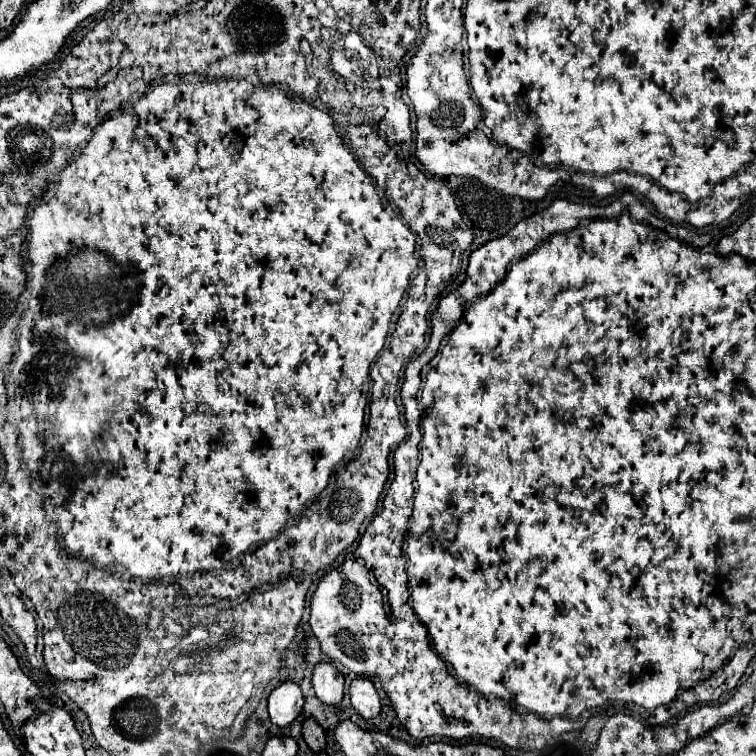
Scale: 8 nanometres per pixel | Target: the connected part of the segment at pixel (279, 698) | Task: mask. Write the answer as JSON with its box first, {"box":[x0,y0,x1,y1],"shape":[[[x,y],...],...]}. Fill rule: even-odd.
{"box":[268,682,304,728],"shape":[[[284,682],[268,698],[268,712],[272,724],[280,728],[290,728],[292,722],[304,710],[304,696],[298,684]]]}

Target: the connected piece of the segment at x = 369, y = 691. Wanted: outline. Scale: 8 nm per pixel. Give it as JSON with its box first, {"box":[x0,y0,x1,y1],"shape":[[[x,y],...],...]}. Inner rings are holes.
{"box":[350,678,380,718],"shape":[[[358,678],[350,684],[350,700],[356,712],[364,718],[376,718],[380,714],[380,696],[374,688],[374,684],[366,678]]]}

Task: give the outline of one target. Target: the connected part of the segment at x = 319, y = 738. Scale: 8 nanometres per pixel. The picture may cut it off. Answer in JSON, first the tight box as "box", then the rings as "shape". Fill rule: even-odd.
{"box":[302,718,326,752],"shape":[[[310,718],[302,724],[302,736],[306,740],[306,744],[310,746],[312,752],[322,752],[324,746],[326,746],[326,736],[324,736],[324,730]]]}

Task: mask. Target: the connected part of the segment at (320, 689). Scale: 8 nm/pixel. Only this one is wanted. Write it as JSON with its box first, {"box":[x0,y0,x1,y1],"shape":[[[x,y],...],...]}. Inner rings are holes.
{"box":[312,662,344,706],"shape":[[[320,662],[312,674],[316,698],[326,706],[338,706],[344,696],[344,676],[328,662]]]}

